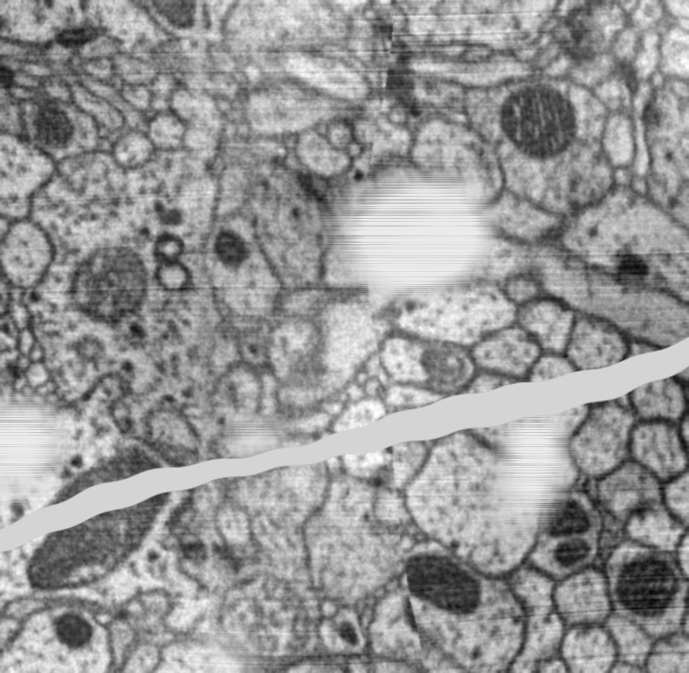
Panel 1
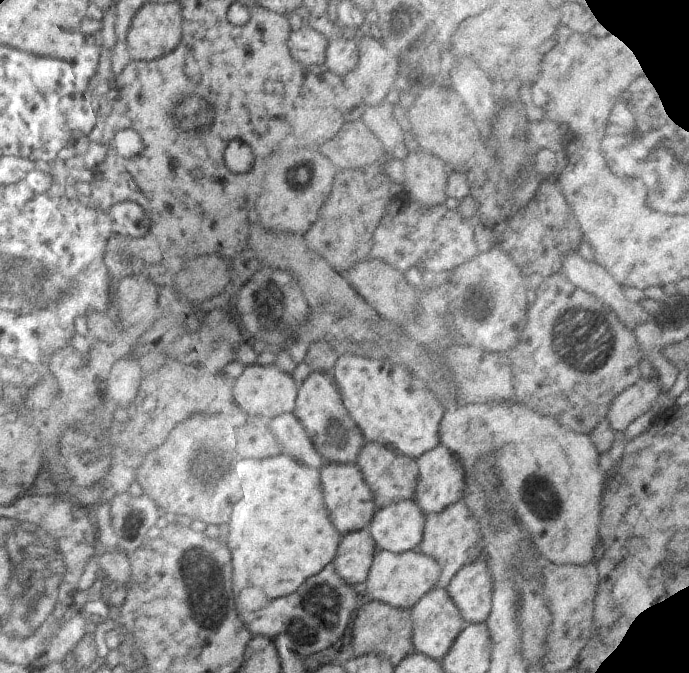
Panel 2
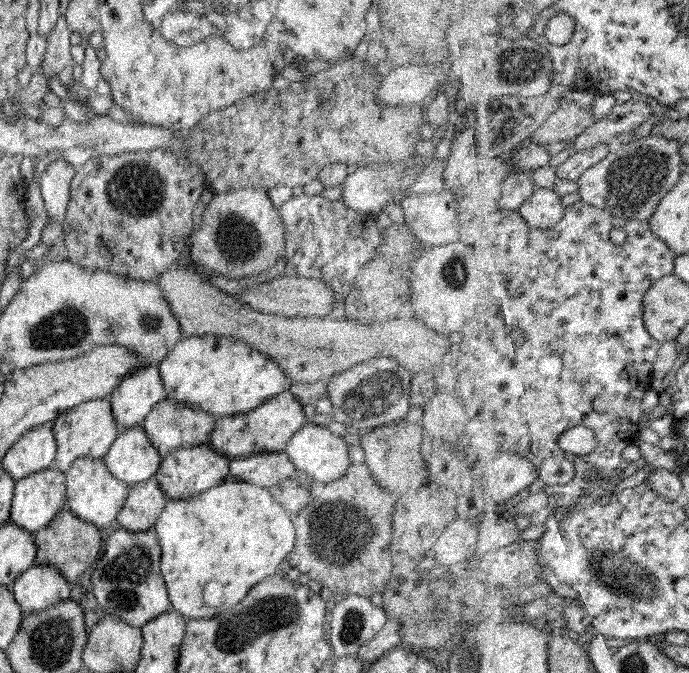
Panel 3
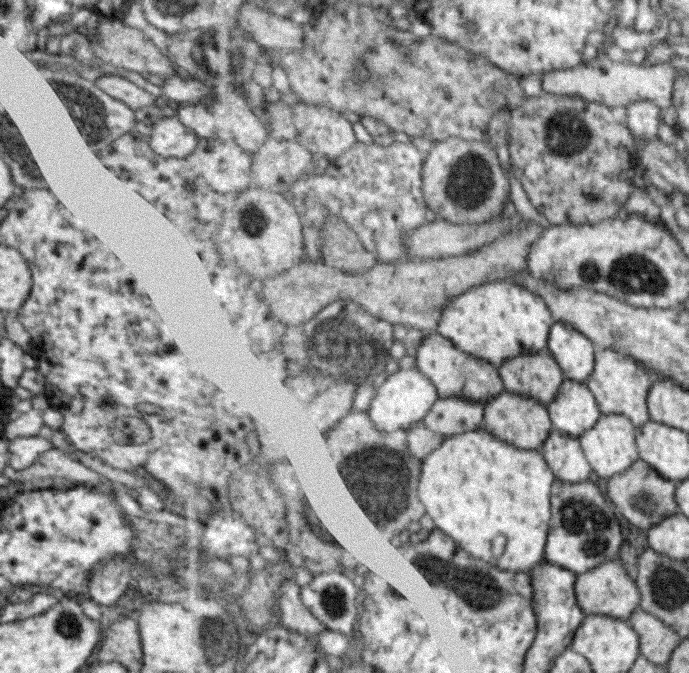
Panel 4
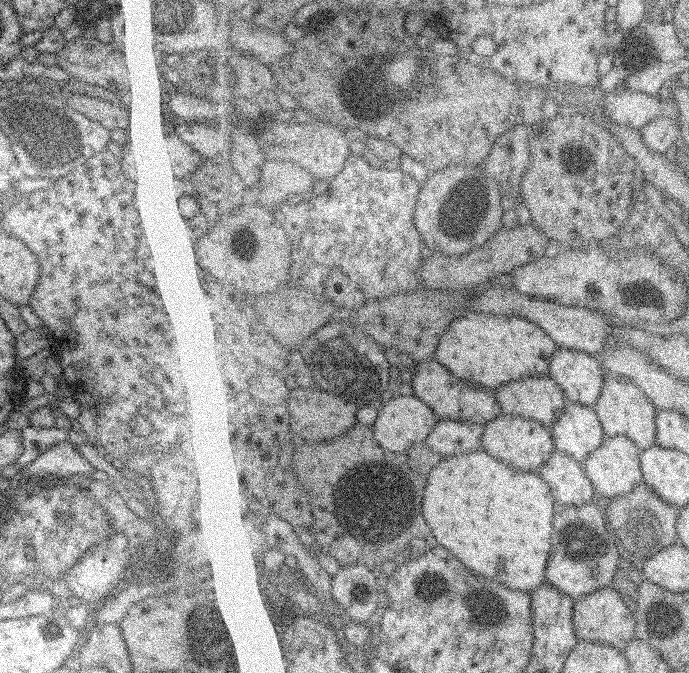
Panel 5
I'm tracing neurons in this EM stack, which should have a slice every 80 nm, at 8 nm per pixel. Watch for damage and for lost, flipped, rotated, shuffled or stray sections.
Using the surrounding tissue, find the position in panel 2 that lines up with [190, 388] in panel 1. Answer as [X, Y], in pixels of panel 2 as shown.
[173, 235]

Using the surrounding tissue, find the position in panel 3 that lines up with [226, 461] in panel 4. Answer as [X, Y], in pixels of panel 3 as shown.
[453, 481]

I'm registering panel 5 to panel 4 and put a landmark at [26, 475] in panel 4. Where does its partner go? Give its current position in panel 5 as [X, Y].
[32, 465]

